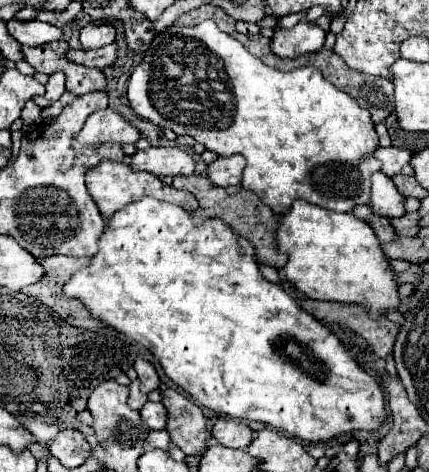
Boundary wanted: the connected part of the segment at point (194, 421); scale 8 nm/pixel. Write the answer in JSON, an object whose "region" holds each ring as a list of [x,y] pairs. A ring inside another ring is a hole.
{"region":[[[167,389],[163,391],[163,405],[169,411],[167,431],[171,441],[177,443],[185,455],[197,455],[207,449],[205,441],[205,417],[203,411],[183,397],[181,393]]]}

